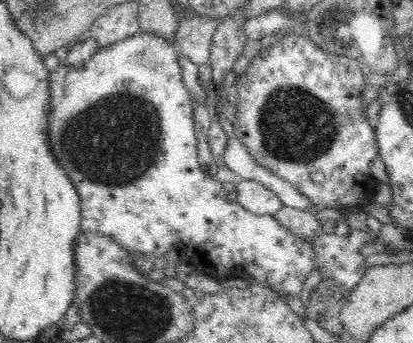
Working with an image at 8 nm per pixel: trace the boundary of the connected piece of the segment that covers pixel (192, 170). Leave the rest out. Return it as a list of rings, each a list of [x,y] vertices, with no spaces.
[[[140,32],[133,37],[100,48],[92,59],[80,67],[70,67],[62,63],[55,71],[49,73],[52,99],[50,99],[49,107],[51,110],[49,111],[49,126],[47,127],[48,145],[52,148],[52,154],[58,160],[60,168],[67,172],[78,192],[81,205],[81,231],[107,235],[132,253],[142,253],[156,258],[163,257],[164,253],[170,251],[172,245],[175,245],[179,252],[179,258],[190,266],[190,271],[186,270],[181,273],[184,277],[186,274],[191,274],[191,276],[211,276],[216,279],[248,278],[254,283],[264,284],[268,287],[271,285],[272,290],[279,297],[283,295],[292,298],[300,297],[304,281],[308,279],[308,274],[314,268],[312,242],[282,227],[272,215],[256,215],[244,209],[238,202],[230,202],[226,198],[227,191],[224,190],[223,183],[210,176],[208,172],[204,172],[204,169],[199,165],[198,138],[195,132],[193,114],[194,100],[190,90],[184,84],[181,67],[180,52],[173,41],[168,42],[168,39],[162,39],[160,36]]]

